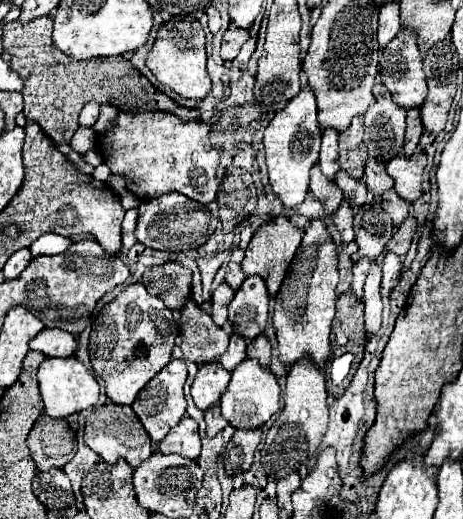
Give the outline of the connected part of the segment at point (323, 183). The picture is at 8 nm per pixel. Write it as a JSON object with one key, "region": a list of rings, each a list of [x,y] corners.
{"region":[[[318,163],[314,165],[314,169],[310,171],[310,191],[318,197],[318,201],[324,205],[324,211],[328,215],[332,215],[338,205],[342,203],[342,191],[338,189],[338,185],[334,185],[332,179],[328,179],[320,169]]]}

